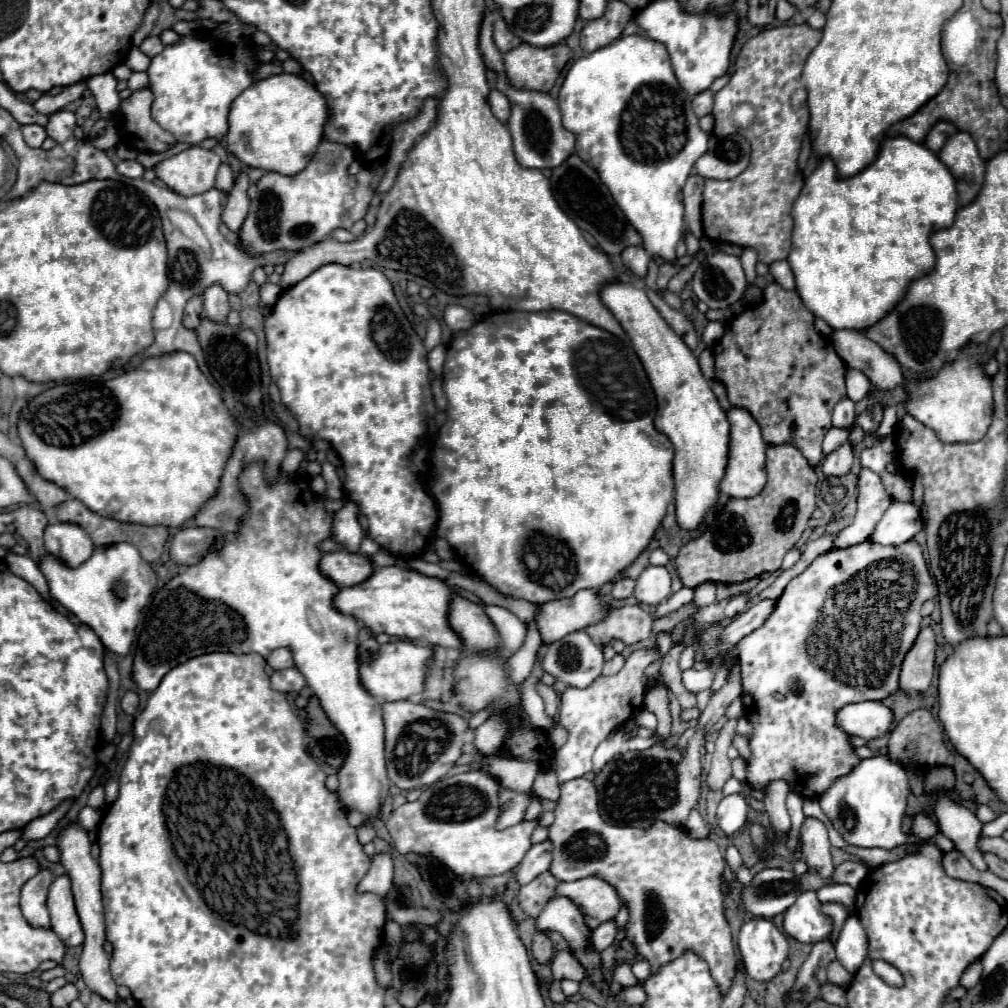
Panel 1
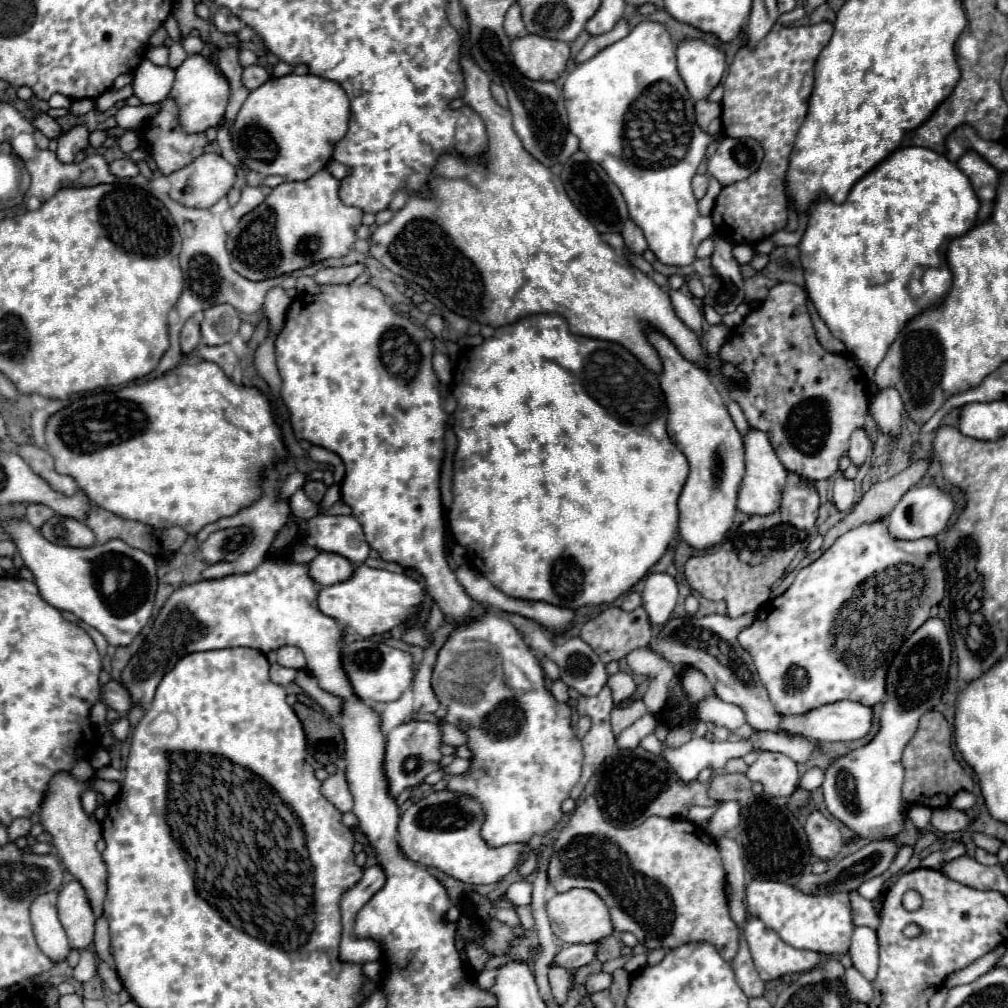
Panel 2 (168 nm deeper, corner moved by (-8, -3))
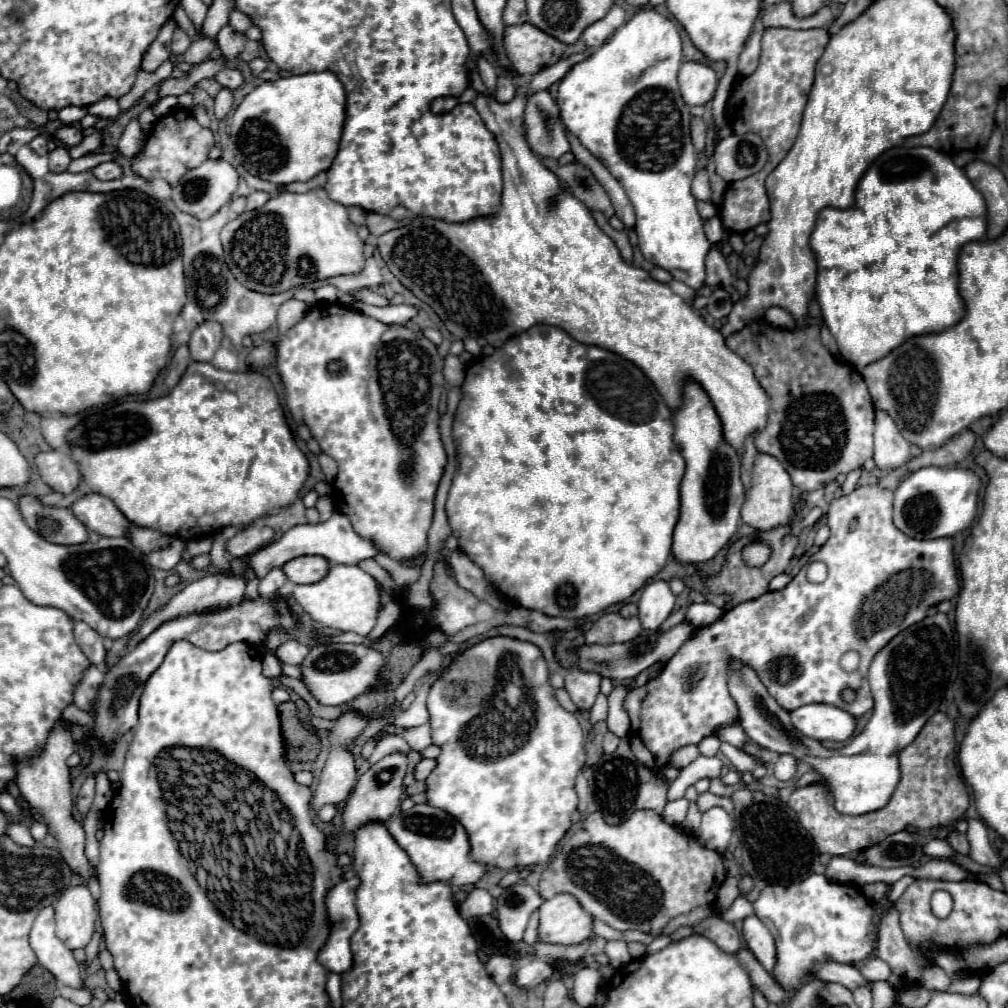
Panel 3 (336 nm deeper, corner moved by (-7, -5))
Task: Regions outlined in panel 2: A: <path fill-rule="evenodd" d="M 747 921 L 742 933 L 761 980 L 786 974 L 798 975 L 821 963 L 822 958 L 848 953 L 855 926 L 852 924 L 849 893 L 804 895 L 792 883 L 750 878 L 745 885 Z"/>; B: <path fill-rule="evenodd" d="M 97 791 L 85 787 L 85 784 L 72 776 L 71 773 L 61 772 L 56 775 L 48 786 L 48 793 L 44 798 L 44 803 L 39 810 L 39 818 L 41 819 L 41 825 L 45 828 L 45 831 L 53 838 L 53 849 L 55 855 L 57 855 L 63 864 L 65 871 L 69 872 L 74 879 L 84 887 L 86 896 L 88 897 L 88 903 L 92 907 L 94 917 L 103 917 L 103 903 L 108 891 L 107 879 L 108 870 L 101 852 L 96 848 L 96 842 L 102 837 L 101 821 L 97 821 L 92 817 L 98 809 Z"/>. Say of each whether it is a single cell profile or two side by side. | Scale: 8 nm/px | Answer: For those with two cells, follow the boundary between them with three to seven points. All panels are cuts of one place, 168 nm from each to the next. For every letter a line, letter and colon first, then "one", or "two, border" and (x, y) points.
A: two, border (748, 916), (758, 917), (787, 943), (795, 947), (817, 951), (823, 956)
B: two, border (85, 787), (80, 794), (80, 803), (81, 807), (91, 817)

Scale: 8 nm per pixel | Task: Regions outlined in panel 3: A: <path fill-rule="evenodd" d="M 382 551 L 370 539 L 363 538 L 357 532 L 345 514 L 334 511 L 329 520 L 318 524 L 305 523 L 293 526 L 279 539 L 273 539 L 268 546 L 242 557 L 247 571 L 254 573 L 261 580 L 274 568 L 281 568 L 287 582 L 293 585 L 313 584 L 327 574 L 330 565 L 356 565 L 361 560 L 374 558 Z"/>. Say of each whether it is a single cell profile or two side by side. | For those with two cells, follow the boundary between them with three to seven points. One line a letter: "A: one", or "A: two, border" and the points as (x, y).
A: two, border (331, 563), (324, 557), (315, 554), (304, 554), (285, 561), (279, 567)

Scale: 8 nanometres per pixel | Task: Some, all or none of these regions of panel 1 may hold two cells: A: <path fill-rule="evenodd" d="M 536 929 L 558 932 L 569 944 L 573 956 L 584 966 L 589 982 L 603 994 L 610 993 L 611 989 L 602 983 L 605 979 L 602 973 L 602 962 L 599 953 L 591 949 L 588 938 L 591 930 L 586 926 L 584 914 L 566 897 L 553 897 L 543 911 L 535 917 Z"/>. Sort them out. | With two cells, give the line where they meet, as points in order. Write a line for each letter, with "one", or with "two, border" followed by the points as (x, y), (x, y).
A: one

